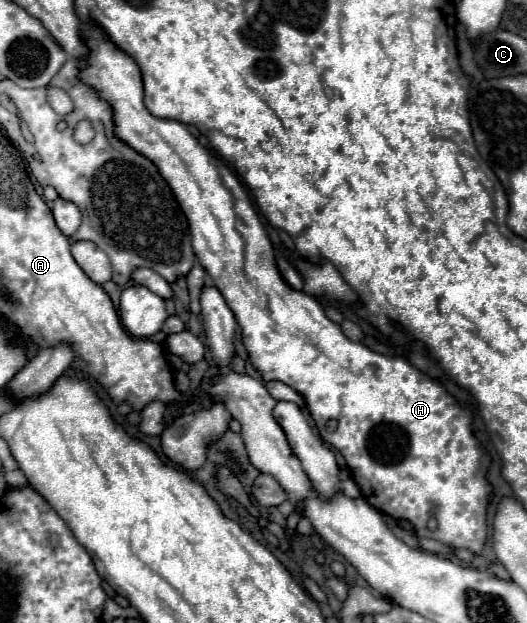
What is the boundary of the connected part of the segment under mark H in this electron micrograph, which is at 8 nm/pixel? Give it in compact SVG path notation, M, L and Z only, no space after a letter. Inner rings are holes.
M91 23L81 27L81 35L87 43L89 55L83 61L79 79L83 79L89 87L95 87L99 97L109 103L115 119L115 137L141 155L147 155L147 159L159 167L163 179L167 179L179 207L183 207L183 213L187 215L193 251L207 275L213 279L213 285L223 293L227 305L235 313L243 331L243 343L257 373L265 381L281 381L303 395L321 437L345 457L367 503L389 517L411 521L419 537L431 537L441 543L451 543L479 553L488 538L487 506L493 488L485 479L489 457L483 453L473 435L471 415L467 415L469 409L457 405L445 387L425 377L423 371L407 363L403 357L379 355L361 343L349 341L341 333L341 327L325 315L325 309L311 295L287 287L275 267L275 249L267 231L263 229L245 187L233 171L217 155L213 155L213 151L199 145L183 123L157 119L147 111L143 105L143 79L135 59L131 59L125 51L119 51L119 47L115 47L107 35ZM431 515L437 519L437 529L433 531L427 527Z

